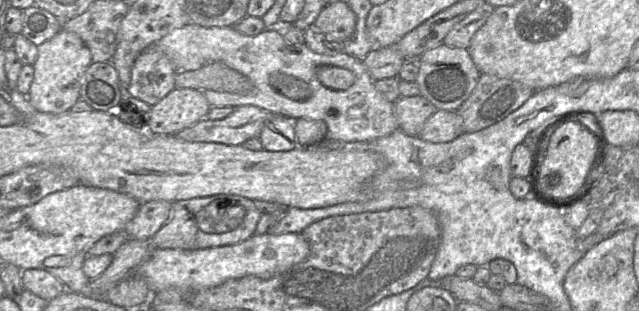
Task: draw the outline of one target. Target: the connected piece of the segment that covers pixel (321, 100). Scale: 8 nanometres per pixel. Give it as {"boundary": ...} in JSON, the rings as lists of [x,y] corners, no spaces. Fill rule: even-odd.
{"boundary":[[[192,22],[171,31],[160,39],[156,45],[172,62],[177,72],[198,70],[210,64],[225,65],[252,82],[249,82],[249,95],[238,95],[229,92],[220,92],[212,89],[202,91],[212,107],[252,105],[270,111],[274,115],[283,115],[288,118],[322,120],[327,125],[328,137],[343,143],[371,142],[387,136],[399,129],[394,113],[394,103],[388,101],[377,91],[374,80],[367,71],[363,60],[340,52],[336,55],[326,55],[313,52],[306,44],[288,43],[282,35],[282,26],[268,28],[256,36],[248,36],[238,32],[233,27],[204,27]],[[322,65],[342,67],[355,74],[354,84],[346,90],[333,90],[320,83],[316,76],[316,68]]]}

